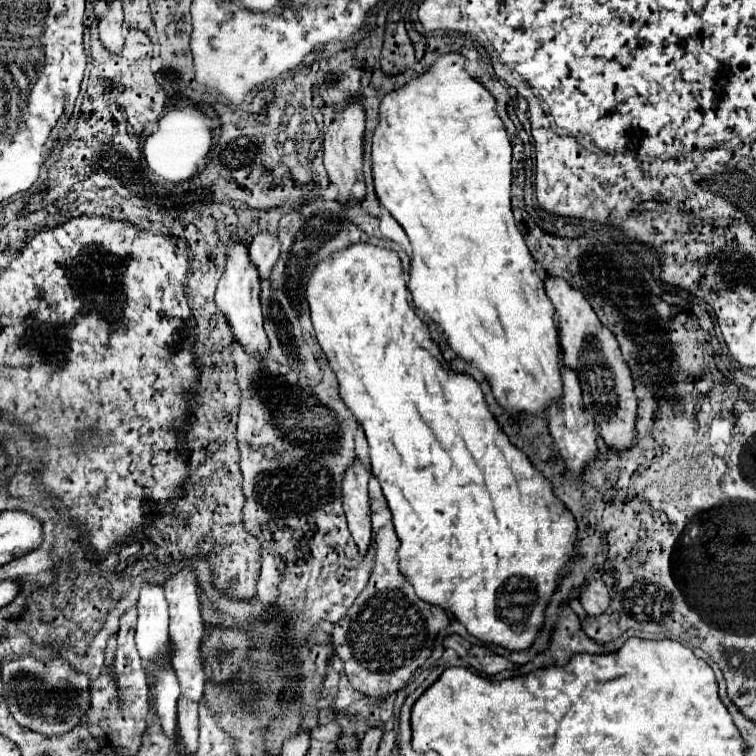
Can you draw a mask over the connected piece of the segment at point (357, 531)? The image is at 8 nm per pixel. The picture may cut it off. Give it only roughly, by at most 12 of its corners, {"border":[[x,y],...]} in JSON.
{"border":[[357,458],[341,482],[343,510],[361,554],[373,536],[371,472]]}

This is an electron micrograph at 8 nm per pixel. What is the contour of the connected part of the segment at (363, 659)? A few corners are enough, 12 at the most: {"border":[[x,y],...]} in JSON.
{"border":[[393,526],[331,634],[371,702],[431,656],[447,612],[399,574]]}

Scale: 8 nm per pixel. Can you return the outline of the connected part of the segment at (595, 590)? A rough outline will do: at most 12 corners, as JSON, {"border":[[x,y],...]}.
{"border":[[591,580],[581,592],[587,616],[601,616],[611,602],[603,582]]}

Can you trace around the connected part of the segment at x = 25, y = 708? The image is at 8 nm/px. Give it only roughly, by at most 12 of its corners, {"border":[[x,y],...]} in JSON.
{"border":[[59,654],[1,660],[15,722],[49,738],[79,726],[89,678]]}

